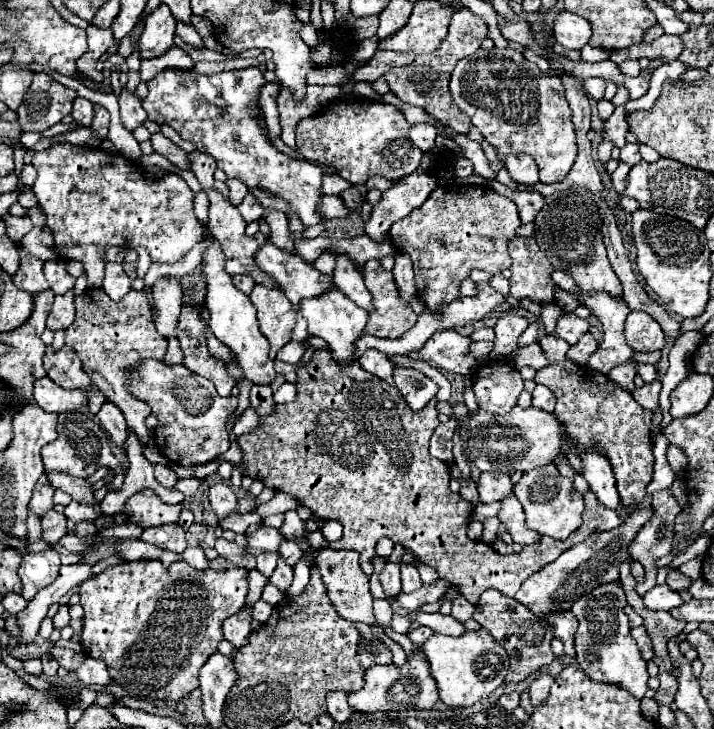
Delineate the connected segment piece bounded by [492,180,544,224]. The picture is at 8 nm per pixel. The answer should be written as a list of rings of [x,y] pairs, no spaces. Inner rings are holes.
[[[496,180],[492,182],[492,188],[494,188],[496,192],[500,192],[502,196],[514,200],[514,204],[518,206],[518,212],[520,212],[520,220],[522,220],[522,224],[534,222],[536,214],[538,214],[538,212],[542,210],[542,206],[544,206],[542,196],[536,194],[536,192],[520,192],[520,190],[512,190],[512,188],[508,188],[508,186],[496,182]]]

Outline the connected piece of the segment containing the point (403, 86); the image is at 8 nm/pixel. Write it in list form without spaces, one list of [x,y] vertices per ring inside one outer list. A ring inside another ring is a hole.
[[[462,8],[458,12],[452,14],[452,20],[450,20],[450,28],[448,28],[448,36],[442,40],[440,48],[436,48],[436,52],[430,52],[430,54],[424,54],[424,90],[414,90],[414,68],[416,66],[406,66],[406,68],[394,68],[394,78],[388,80],[388,86],[392,88],[392,92],[402,100],[402,102],[408,102],[408,104],[414,104],[414,106],[420,106],[424,108],[430,116],[438,118],[442,124],[450,126],[456,134],[468,134],[470,132],[470,120],[468,116],[464,116],[464,112],[460,112],[460,108],[454,106],[454,100],[450,96],[450,90],[448,90],[448,80],[450,80],[450,74],[454,70],[454,64],[462,58],[468,58],[472,56],[482,40],[486,38],[486,24],[482,18],[478,18],[476,14],[472,14],[468,8]]]

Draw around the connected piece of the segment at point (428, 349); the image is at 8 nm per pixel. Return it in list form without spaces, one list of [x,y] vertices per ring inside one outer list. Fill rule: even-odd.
[[[442,330],[434,334],[422,350],[408,354],[412,360],[432,360],[446,372],[456,374],[472,374],[476,368],[476,360],[470,356],[472,340],[460,336],[456,330]]]

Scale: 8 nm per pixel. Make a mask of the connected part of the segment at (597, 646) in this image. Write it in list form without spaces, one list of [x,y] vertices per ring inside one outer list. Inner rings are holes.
[[[614,582],[602,584],[572,606],[572,612],[578,618],[576,660],[590,680],[624,686],[628,692],[632,692],[632,696],[642,700],[648,690],[650,676],[646,672],[646,662],[640,656],[636,640],[630,636],[628,616],[622,612],[626,604],[628,602],[622,586]]]

